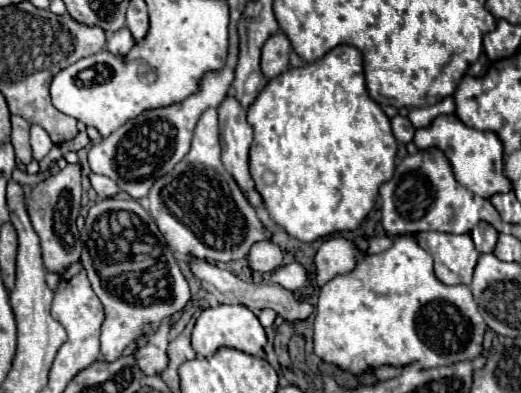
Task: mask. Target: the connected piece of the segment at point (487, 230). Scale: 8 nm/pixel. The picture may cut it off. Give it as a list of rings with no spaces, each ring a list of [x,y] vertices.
[[[480,222],[476,229],[472,229],[470,235],[476,241],[476,248],[479,253],[491,253],[496,246],[499,233],[494,227],[486,222]]]

